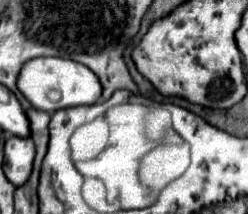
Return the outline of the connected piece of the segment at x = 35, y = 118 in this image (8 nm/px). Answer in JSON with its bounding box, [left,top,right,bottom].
[26,110,50,144]

